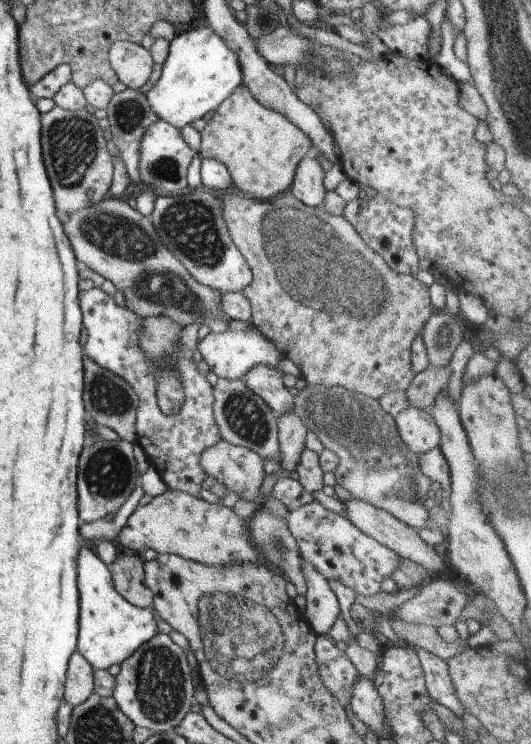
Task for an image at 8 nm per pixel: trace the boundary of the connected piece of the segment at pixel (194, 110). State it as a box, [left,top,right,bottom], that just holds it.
[144,27,241,130]

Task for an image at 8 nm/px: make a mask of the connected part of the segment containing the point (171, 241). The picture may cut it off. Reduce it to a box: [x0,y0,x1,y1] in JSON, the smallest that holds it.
[149,188,252,293]

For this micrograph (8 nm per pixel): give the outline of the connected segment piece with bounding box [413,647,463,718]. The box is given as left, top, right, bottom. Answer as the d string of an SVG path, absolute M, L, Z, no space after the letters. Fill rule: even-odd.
M414 647L413 649L420 662L426 691L433 702L437 701L445 708L449 707L449 710L461 718L463 706L455 696L446 661L424 648Z

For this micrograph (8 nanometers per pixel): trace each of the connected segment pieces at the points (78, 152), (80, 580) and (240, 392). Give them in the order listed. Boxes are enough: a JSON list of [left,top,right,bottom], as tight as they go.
[[41,105,113,214],[76,544,157,670],[212,377,284,498]]

